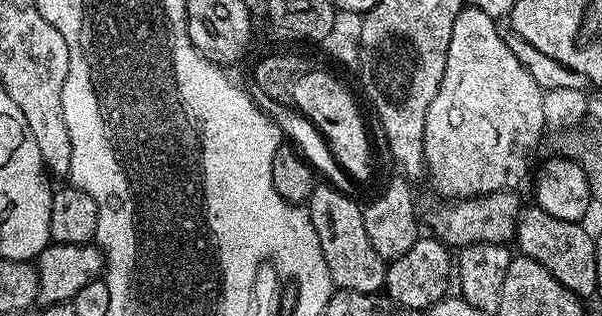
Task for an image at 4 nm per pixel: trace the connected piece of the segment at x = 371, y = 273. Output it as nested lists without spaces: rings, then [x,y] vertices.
[[[319,184],[308,202],[310,218],[320,235],[320,247],[324,251],[324,263],[328,263],[330,277],[339,290],[347,289],[357,293],[378,293],[386,283],[387,262],[376,255],[376,247],[364,231],[363,206],[357,205],[330,185]]]

